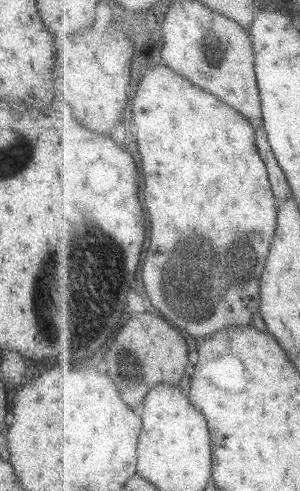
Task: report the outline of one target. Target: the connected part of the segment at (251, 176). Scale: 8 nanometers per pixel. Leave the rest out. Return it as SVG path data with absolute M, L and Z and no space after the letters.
M162 63L162 66L156 64L156 68L146 74L146 78L140 84L140 90L136 92L133 108L134 114L129 125L131 127L126 126L126 130L128 130L128 134L136 137L134 139L137 142L140 141L140 150L142 150L142 156L144 156L144 170L148 174L146 176L146 184L148 184L146 202L148 202L148 208L150 208L152 232L154 234L152 234L150 254L148 254L148 260L146 260L146 266L144 266L144 283L147 293L150 294L152 304L160 314L166 317L168 321L176 324L190 338L198 336L208 338L231 328L254 326L254 315L261 313L263 275L267 270L267 261L271 257L271 251L279 232L280 207L278 197L274 194L271 170L268 169L268 163L260 152L256 127L235 106L224 102L224 99L208 92L204 87L196 85L195 82L190 82L190 79L165 63Z

